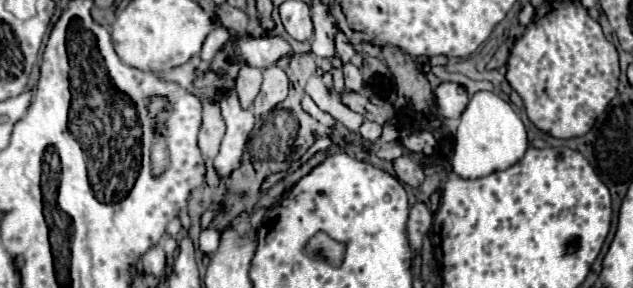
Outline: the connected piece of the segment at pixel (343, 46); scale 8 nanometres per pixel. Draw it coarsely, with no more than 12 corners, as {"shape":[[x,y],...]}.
{"shape":[[338,30],[334,38],[336,54],[348,62],[354,54],[354,46]]}

